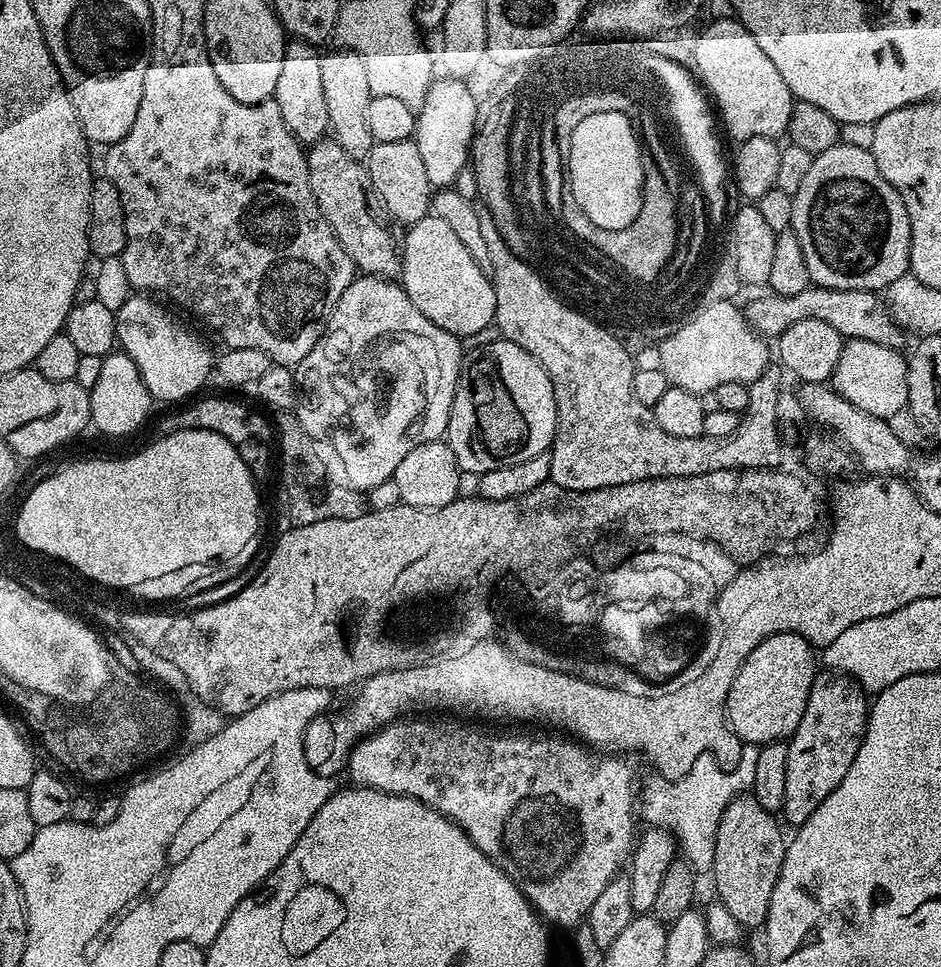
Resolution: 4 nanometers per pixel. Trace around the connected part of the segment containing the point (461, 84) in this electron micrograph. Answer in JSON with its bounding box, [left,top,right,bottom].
[414,78,478,190]

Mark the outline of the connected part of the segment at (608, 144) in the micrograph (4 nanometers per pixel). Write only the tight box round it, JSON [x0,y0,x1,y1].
[566,113,644,230]

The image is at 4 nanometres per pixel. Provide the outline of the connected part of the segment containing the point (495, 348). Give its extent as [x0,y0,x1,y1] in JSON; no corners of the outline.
[446,338,556,474]

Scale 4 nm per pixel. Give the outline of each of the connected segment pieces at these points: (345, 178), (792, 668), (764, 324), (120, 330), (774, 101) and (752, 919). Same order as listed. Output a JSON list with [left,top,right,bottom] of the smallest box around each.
[[306,138,404,277],[724,632,817,746],[746,286,906,350],[116,294,214,401],[692,19,794,141],[710,794,786,930]]

